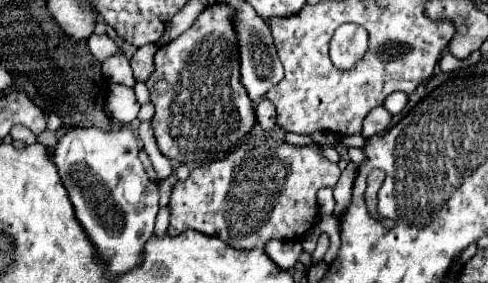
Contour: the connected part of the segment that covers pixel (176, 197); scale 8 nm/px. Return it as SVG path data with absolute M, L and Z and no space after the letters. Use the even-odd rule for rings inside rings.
M247 136L233 152L229 152L225 158L213 160L209 164L197 166L191 170L187 180L179 180L173 186L171 192L171 224L169 224L169 236L179 236L187 228L193 228L201 234L215 236L223 240L231 248L239 250L253 250L253 248L265 248L269 240L299 240L303 238L319 220L319 206L317 206L317 192L323 186L335 186L341 176L341 170L337 162L331 162L323 156L319 146L291 146L279 138L273 136ZM275 202L275 206L269 210L269 204Z

